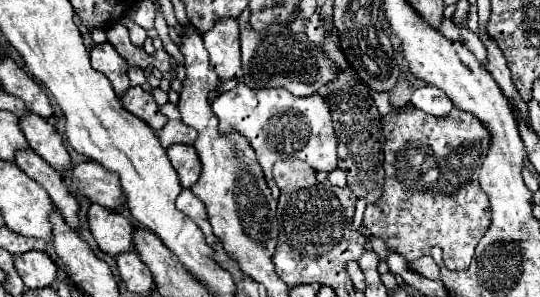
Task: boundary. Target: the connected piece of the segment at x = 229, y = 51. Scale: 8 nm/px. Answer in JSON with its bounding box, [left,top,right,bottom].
[204,17,242,81]

